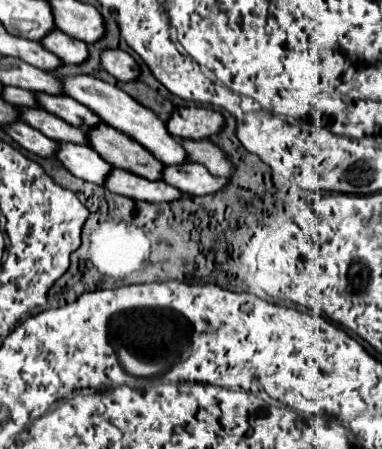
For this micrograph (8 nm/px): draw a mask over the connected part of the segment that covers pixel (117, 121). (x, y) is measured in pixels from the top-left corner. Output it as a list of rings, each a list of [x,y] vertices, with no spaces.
[[[88,75],[68,77],[68,79],[62,79],[62,81],[64,81],[64,93],[68,97],[74,97],[76,101],[80,101],[88,109],[92,109],[110,127],[120,129],[122,133],[128,133],[132,139],[140,141],[140,145],[150,149],[150,153],[154,157],[160,157],[160,161],[164,161],[164,165],[182,165],[182,163],[188,161],[188,153],[184,151],[182,141],[168,133],[166,123],[152,109],[140,105],[136,99],[132,99],[122,89],[118,89],[118,87],[114,87],[110,83],[104,83],[102,79],[88,77]]]

